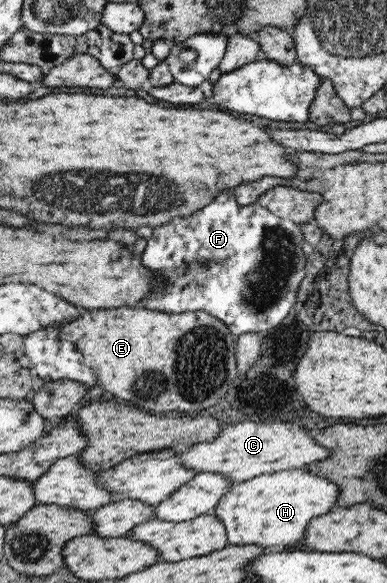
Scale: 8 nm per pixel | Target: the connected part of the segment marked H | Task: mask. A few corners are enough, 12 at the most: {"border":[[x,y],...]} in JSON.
{"border":[[305,470],[232,482],[228,544],[296,545],[339,487]]}

